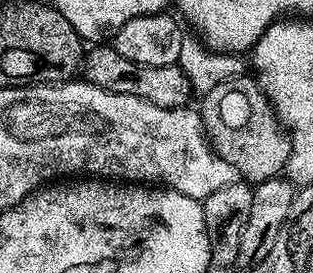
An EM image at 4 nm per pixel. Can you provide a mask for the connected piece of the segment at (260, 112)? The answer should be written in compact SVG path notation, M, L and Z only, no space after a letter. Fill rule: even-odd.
M230 78L201 96L202 127L210 146L245 182L257 185L277 179L286 170L290 137L278 122L278 114L264 94L257 78Z

